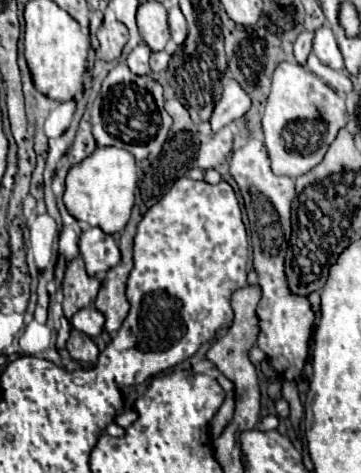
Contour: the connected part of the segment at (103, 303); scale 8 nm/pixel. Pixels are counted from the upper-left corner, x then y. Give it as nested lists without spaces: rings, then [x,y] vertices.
[[[119,242],[121,262],[113,266],[103,282],[101,290],[93,302],[93,308],[105,316],[105,332],[113,336],[129,312],[129,302],[125,298],[125,282],[133,266],[133,242]]]

